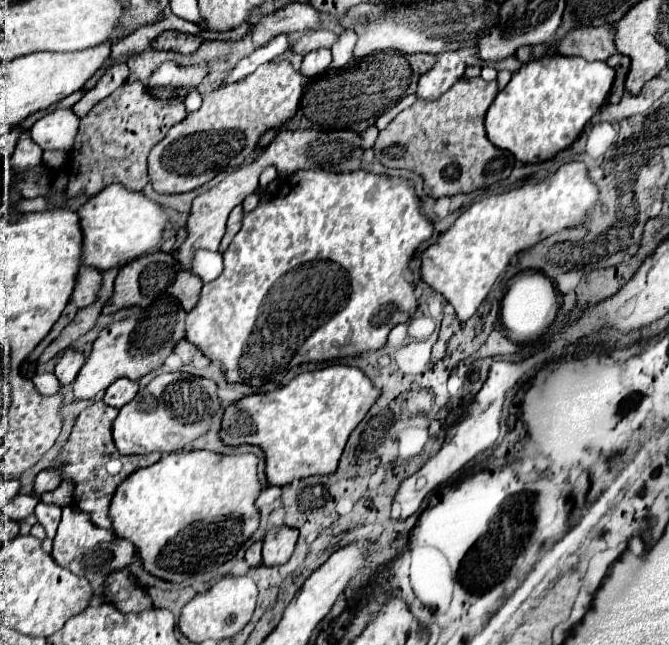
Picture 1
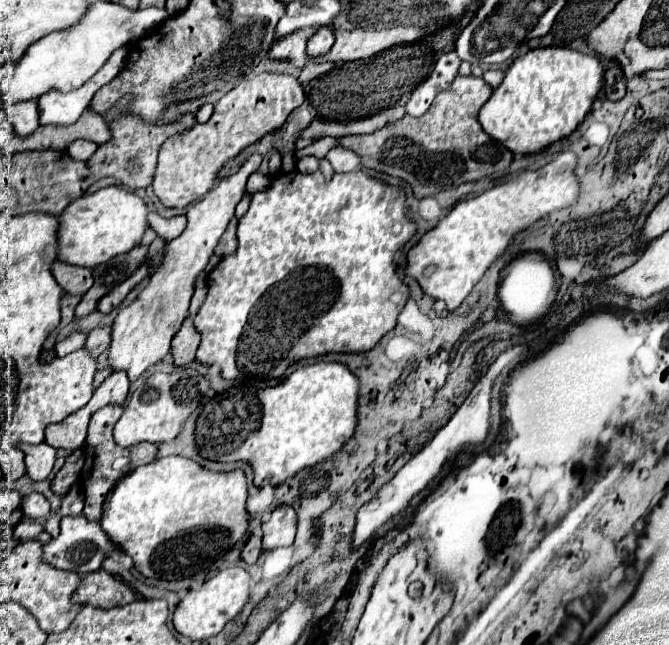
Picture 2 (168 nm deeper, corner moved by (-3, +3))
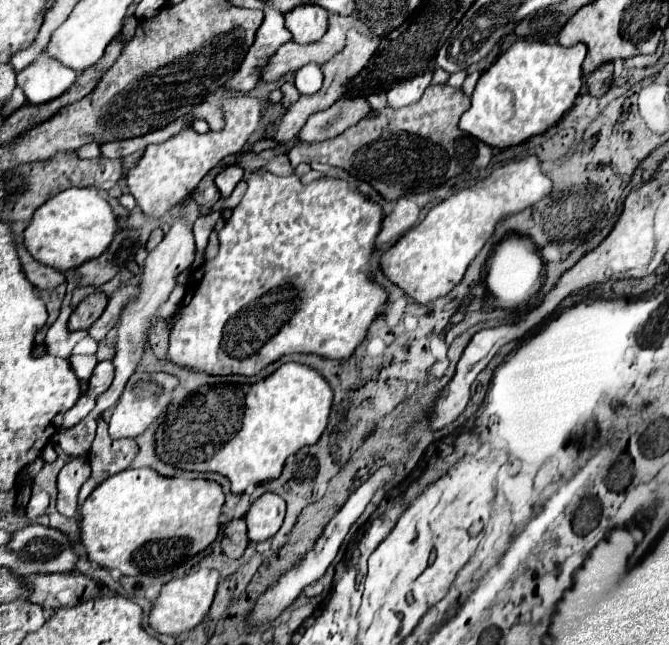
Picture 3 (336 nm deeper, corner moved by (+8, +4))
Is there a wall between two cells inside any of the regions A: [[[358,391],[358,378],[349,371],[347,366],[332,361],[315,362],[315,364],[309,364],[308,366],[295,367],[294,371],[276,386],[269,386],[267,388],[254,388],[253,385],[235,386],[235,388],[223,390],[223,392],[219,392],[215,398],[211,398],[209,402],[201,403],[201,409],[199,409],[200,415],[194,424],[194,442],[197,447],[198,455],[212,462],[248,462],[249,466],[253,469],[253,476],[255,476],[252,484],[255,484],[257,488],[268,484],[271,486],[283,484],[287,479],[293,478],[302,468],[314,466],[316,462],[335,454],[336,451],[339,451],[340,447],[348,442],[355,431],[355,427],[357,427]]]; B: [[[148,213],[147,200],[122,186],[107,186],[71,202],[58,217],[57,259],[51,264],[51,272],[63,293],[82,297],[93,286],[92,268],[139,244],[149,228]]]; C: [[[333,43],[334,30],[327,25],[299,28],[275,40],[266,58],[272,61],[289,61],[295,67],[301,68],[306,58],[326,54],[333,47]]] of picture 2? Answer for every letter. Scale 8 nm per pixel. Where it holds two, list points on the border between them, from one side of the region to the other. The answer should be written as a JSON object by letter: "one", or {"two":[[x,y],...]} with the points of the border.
{"A":"one","B":{"two":[[56,260],[74,265],[91,269]]},"C":{"two":[[316,28],[306,39],[305,55],[307,57]]}}

